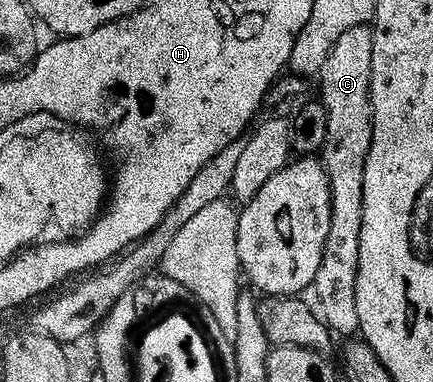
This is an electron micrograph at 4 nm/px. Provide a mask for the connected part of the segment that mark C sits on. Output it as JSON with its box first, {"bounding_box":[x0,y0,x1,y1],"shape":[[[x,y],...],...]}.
{"bounding_box":[314,25,374,337],"shape":[[[365,25],[350,29],[334,45],[326,65],[318,76],[319,98],[328,114],[328,132],[322,152],[322,162],[332,190],[332,220],[330,237],[322,265],[314,284],[315,302],[329,331],[337,336],[352,337],[360,330],[358,321],[358,257],[362,245],[362,213],[366,185],[366,157],[374,137],[372,124],[372,70],[374,69],[374,37],[372,27]]]}

